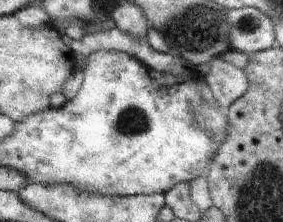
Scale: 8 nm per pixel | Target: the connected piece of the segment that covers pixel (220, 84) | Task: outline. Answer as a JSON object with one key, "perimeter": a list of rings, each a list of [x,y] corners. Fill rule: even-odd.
{"perimeter":[[[219,56],[212,60],[204,77],[214,99],[222,108],[229,108],[236,99],[240,99],[250,85],[244,69],[220,59]]]}

